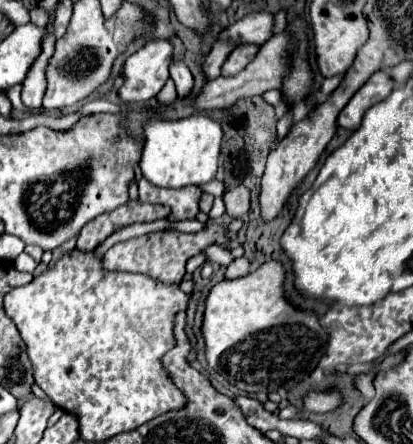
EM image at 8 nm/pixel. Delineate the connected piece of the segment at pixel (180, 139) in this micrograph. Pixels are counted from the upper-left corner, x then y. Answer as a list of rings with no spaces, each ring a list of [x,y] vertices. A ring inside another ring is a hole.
[[[194,114],[182,120],[156,120],[144,124],[144,133],[152,133],[146,140],[146,146],[154,150],[142,152],[140,170],[142,176],[158,188],[182,188],[188,184],[206,184],[216,178],[222,128],[218,122],[210,120],[204,114]]]

